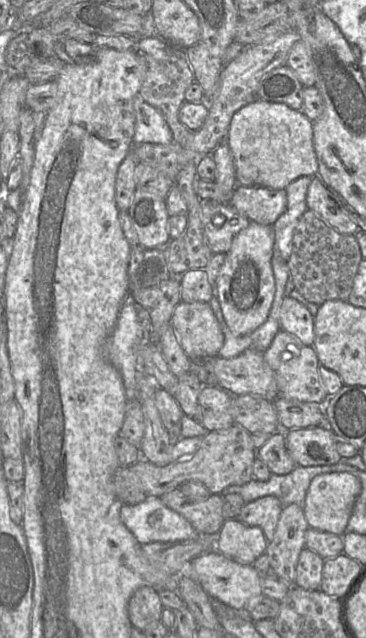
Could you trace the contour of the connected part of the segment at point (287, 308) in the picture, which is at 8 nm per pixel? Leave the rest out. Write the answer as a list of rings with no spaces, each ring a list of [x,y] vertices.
[[[284,297],[279,313],[281,329],[298,338],[304,345],[314,343],[314,316],[303,304],[291,297]]]

